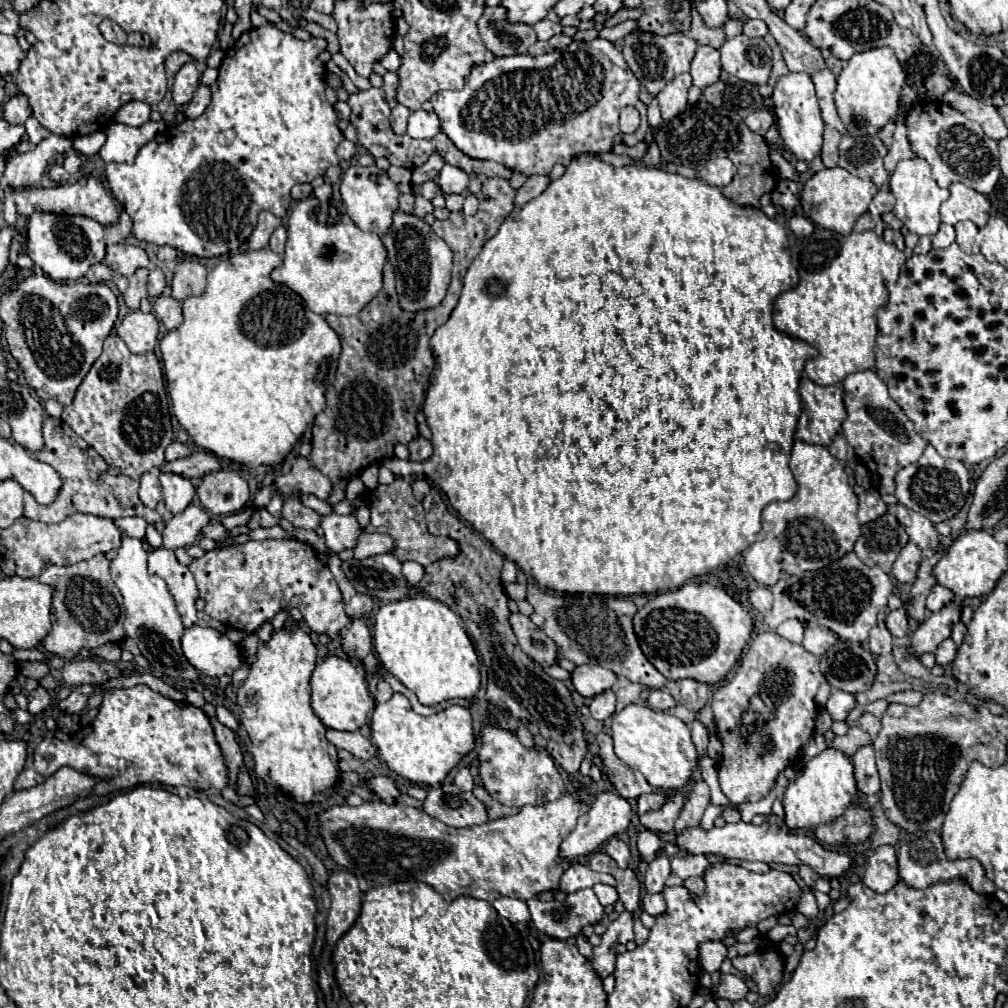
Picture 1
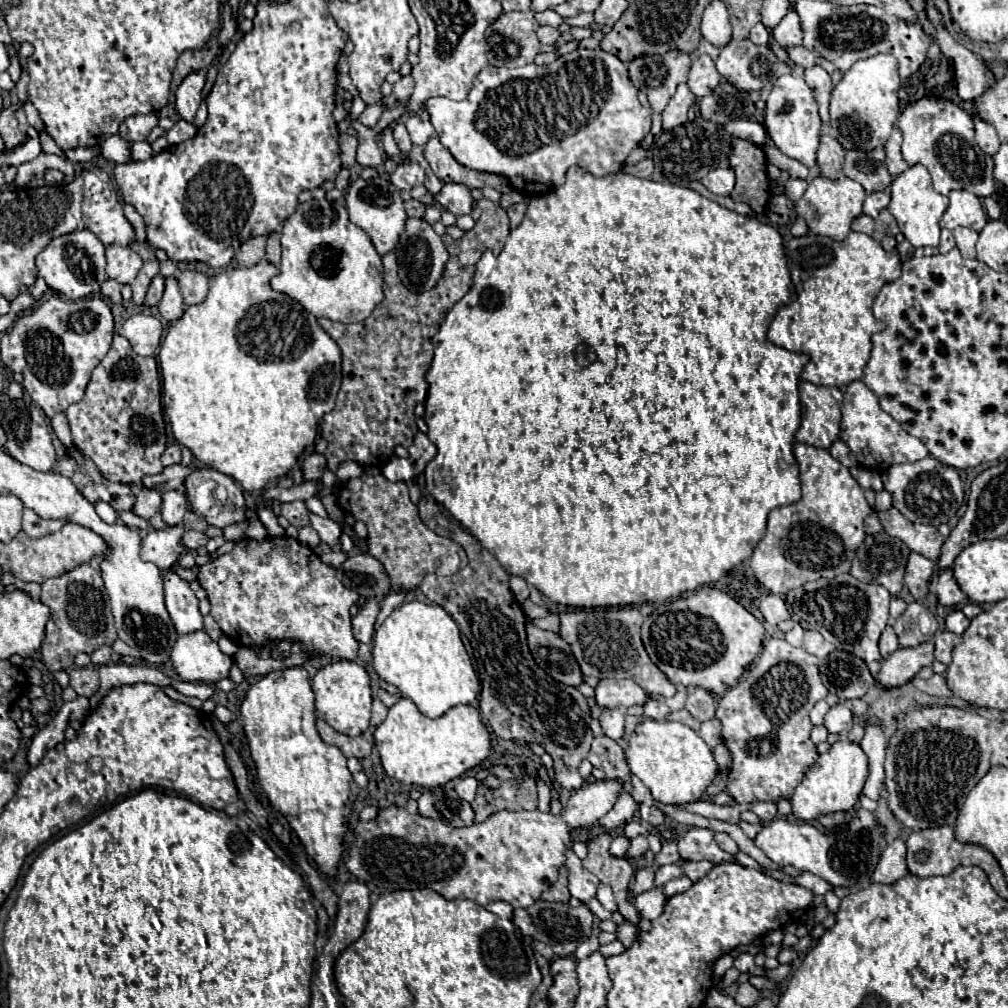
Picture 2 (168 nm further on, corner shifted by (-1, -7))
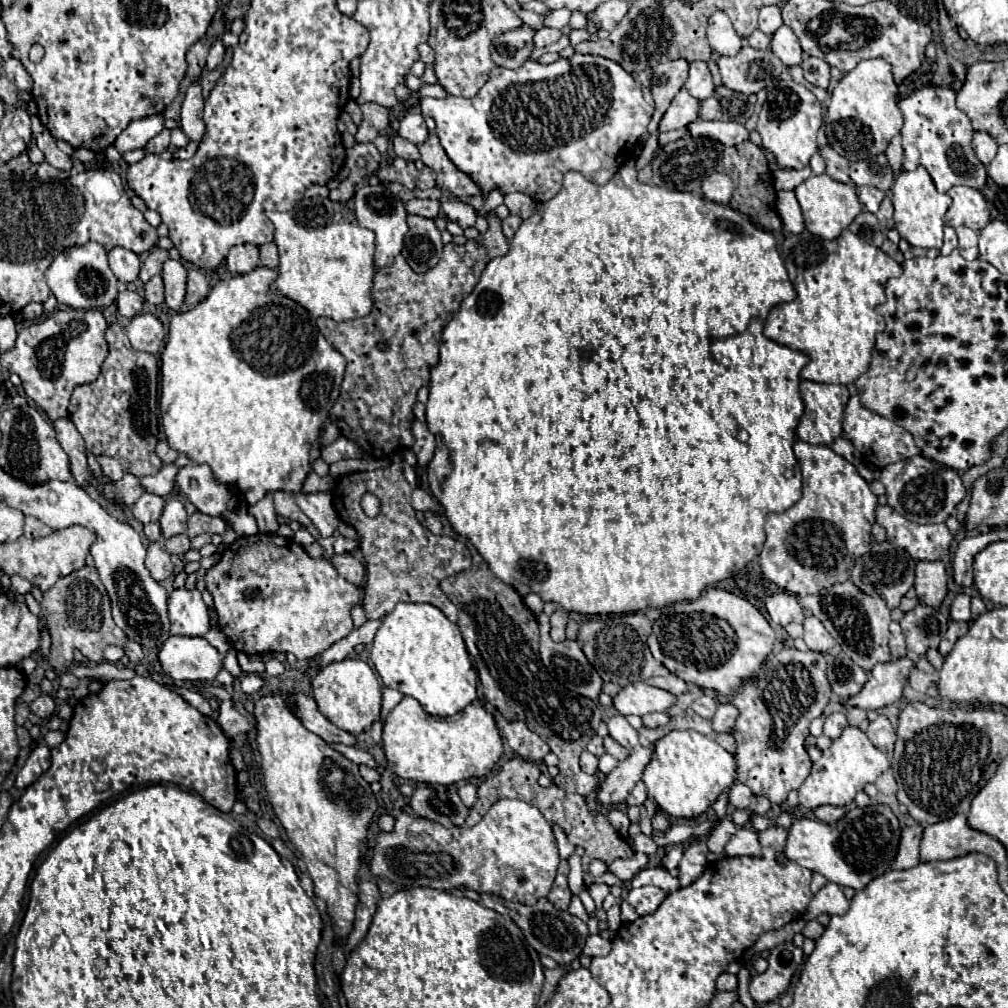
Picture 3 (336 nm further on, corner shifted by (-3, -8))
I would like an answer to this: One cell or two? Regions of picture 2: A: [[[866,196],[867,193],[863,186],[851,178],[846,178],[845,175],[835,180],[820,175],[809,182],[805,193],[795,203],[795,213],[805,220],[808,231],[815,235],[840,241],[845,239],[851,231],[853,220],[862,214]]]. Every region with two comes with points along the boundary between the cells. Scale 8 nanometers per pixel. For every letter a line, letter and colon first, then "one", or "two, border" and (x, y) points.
A: one

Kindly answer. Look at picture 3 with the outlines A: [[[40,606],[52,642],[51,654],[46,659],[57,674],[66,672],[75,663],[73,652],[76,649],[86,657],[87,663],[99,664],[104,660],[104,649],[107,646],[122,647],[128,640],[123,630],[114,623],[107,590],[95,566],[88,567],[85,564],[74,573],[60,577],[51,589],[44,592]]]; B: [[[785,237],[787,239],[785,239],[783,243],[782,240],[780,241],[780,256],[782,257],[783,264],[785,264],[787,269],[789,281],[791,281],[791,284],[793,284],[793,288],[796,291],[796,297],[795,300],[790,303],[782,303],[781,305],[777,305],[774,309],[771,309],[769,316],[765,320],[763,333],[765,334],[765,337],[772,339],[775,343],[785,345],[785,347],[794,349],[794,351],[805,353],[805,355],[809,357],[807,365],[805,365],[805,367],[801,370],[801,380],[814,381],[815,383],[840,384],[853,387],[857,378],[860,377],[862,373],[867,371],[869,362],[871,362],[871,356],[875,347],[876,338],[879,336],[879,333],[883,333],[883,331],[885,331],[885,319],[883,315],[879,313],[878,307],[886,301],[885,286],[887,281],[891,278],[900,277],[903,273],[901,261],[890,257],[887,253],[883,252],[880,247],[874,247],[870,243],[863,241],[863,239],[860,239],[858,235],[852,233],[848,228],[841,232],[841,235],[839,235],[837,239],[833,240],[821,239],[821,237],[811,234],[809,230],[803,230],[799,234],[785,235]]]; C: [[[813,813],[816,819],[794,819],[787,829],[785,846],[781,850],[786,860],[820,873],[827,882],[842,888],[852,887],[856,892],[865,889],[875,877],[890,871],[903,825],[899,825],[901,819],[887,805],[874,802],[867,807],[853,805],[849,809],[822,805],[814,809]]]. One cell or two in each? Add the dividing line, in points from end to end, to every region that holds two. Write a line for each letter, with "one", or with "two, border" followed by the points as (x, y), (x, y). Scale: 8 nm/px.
A: one
B: one
C: two, border (847, 809), (833, 823), (815, 819)

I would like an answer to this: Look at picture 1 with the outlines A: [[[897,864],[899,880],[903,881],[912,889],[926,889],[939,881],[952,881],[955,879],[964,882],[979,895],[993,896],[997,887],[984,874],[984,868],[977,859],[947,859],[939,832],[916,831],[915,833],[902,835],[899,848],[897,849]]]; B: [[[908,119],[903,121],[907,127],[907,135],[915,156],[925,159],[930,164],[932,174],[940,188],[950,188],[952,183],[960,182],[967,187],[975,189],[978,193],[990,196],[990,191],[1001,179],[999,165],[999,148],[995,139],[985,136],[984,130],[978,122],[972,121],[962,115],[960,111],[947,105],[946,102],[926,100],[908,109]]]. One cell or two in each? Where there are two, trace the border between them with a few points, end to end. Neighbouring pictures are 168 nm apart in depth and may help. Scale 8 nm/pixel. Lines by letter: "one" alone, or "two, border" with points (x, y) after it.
A: one
B: one

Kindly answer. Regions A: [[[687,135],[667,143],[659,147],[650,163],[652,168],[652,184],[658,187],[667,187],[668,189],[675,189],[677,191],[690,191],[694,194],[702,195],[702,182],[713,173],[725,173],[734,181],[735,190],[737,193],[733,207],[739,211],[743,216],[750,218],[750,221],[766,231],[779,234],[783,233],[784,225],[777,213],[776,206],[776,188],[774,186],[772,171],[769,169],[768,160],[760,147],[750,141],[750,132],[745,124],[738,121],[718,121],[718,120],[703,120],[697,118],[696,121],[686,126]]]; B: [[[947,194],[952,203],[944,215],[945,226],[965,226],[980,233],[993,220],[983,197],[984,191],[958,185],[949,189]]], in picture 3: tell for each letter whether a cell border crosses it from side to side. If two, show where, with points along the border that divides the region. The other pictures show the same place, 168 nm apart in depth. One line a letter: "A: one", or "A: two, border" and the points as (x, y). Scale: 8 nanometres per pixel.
A: two, border (687, 135), (708, 136), (727, 145), (736, 145), (749, 140)
B: one

